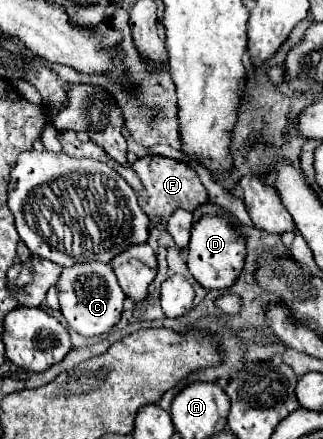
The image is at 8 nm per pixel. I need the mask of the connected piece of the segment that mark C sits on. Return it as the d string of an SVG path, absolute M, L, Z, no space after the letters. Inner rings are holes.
M87 262L87 264L63 268L55 288L57 288L59 304L61 304L61 314L65 316L67 324L81 336L101 336L109 332L121 320L125 294L119 288L109 262L107 264Z

